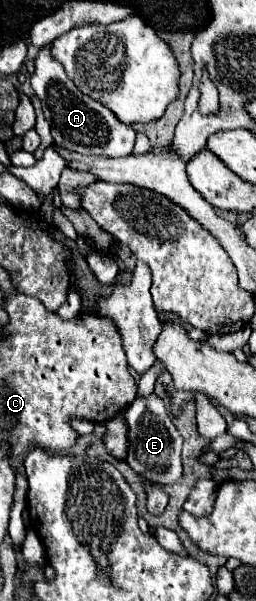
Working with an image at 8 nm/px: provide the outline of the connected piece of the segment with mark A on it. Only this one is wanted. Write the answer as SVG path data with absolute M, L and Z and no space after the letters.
M48 47L40 49L40 55L36 57L36 71L30 77L30 85L42 103L44 117L50 123L52 139L58 145L82 155L126 157L132 153L136 131L130 125L120 123L110 109L78 91L64 73L64 67L50 55Z

